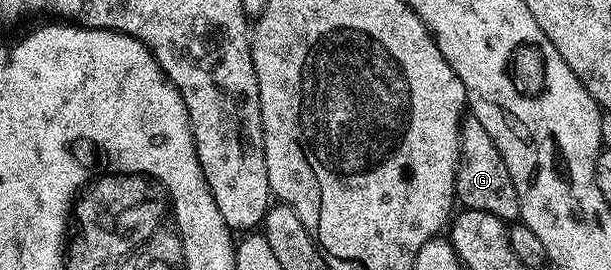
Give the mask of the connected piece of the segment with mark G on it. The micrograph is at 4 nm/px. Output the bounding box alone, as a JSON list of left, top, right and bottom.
[455,115,519,223]

